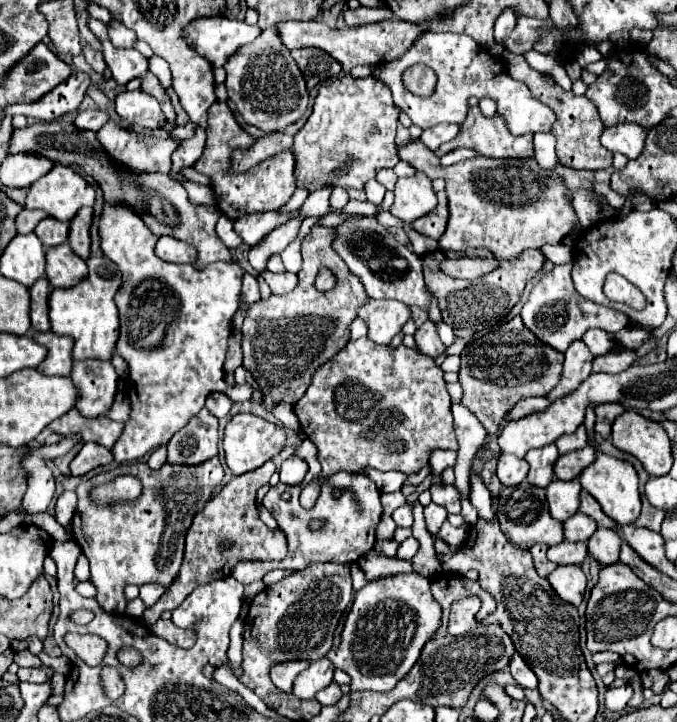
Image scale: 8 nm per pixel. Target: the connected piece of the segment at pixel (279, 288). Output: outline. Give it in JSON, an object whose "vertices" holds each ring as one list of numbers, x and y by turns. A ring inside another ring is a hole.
{"vertices":[[264,271,262,273,262,277,264,277,264,281,270,285,270,289,272,289,272,293,276,295,286,295,286,293,290,293,294,287,296,287,296,283,298,283,298,277,294,275,294,273,272,273,272,271]]}

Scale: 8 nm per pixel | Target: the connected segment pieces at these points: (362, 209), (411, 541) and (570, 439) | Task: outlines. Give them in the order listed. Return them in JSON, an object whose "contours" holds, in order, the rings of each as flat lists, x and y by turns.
{"contours":[[[350,200,346,207,342,209,341,214,364,214,370,215,389,211,390,209,372,209,372,204,369,201]],[[408,537,404,543,400,543,398,551,396,551,396,559,406,559,410,561,418,551,418,541,414,537]],[[580,425,576,433,564,435,564,437,560,437,560,439,556,441,556,447,558,447,560,453,568,453,568,451,574,451,574,449,582,449,582,447,586,447,586,445,588,445,588,437,586,437,584,425]]]}

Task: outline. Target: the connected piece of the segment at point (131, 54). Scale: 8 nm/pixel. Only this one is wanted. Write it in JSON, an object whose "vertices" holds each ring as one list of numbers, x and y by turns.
{"vertices":[[90,19,90,29,94,31,94,35,100,37,104,61,106,61,108,69,112,71,112,77,118,85,126,85,128,81,136,79,136,77,142,77,148,71,146,57,140,55,136,49,116,49,110,43,108,29,102,21]]}

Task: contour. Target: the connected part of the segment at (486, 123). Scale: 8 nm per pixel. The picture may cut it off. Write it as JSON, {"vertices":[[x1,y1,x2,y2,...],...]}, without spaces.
{"vertices":[[472,107,472,109,468,111,466,121,460,125,458,135,456,135,452,141,440,145,440,147,434,151,434,155,436,155,436,157,442,157,442,155,446,155,448,151,454,151,456,147,470,147,470,149,474,149,476,153,480,153,480,155,484,155,484,157,496,157,496,159,504,159,504,157,532,157,532,155,534,155,532,137,534,137,532,133,512,135,512,133,508,131,506,121,502,119,502,115,496,113,494,117,484,117,482,111,480,111,480,107]]}

